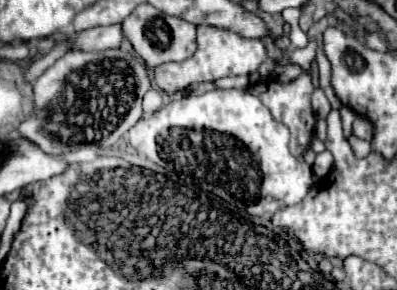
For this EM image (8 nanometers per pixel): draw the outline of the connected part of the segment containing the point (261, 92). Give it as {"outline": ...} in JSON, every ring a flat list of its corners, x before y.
{"outline":[[303,71,301,77,291,81,291,83,277,83,275,79,267,79,263,83,253,85,251,93,261,99,261,103,271,111,271,115,277,121,281,121,289,127,289,131,291,131,291,145,289,145,291,155,299,159,309,149,309,143,313,139,313,129,315,129,315,113,311,109,311,93,313,93,311,75,307,71]]}

